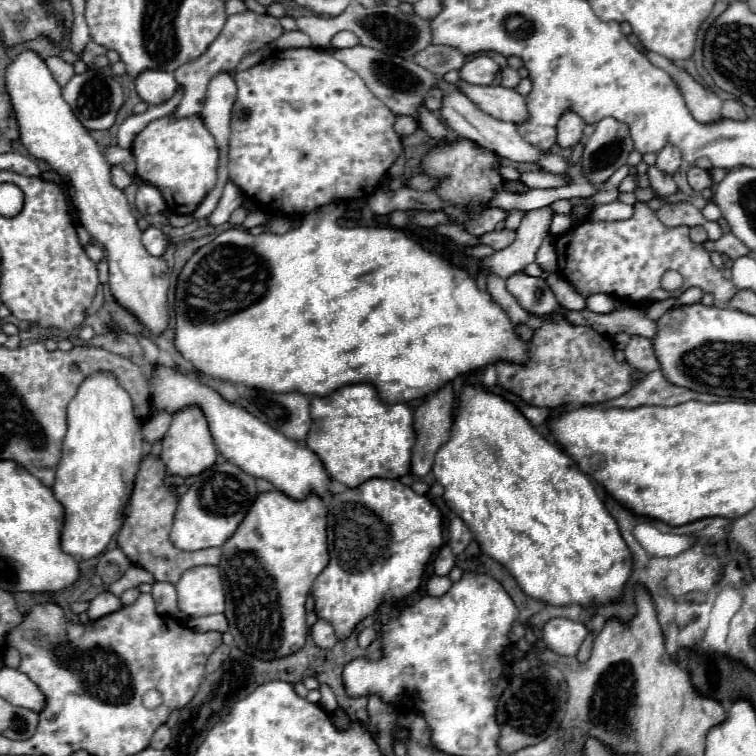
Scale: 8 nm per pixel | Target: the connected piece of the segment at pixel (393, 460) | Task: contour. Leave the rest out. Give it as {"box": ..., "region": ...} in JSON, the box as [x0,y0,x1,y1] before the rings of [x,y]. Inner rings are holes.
{"box":[306,383,416,487],"region":[[[370,383],[340,387],[310,403],[312,427],[306,445],[322,459],[328,475],[348,487],[358,487],[366,479],[398,479],[410,471],[410,449],[416,441],[414,415],[406,403],[382,403]]]}

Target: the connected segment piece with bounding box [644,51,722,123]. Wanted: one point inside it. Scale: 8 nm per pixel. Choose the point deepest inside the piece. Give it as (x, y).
(705, 107)

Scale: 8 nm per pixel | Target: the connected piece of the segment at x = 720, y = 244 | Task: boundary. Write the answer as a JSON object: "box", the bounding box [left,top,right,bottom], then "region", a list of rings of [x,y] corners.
{"box":[704,233,750,261],"region":[[[732,233],[722,235],[718,241],[706,241],[706,243],[704,243],[704,247],[706,247],[708,251],[718,251],[718,253],[728,255],[732,261],[750,253],[750,251],[748,251],[748,247],[746,247],[744,243],[740,243]]]}

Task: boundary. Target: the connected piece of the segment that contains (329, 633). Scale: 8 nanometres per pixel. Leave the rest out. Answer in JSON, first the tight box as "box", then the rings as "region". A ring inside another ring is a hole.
{"box":[310,619,336,649],"region":[[[318,619],[318,621],[310,627],[310,633],[312,633],[312,639],[316,641],[316,645],[322,647],[322,649],[330,649],[330,647],[334,647],[334,643],[336,643],[334,627],[332,627],[330,623],[326,623],[324,619]]]}

